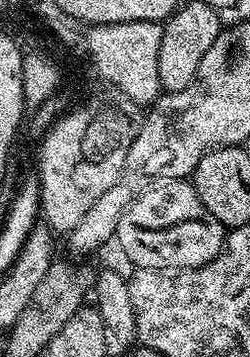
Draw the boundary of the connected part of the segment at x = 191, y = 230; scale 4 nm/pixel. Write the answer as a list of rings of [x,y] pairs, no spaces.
[[[164,211],[164,229],[142,229],[134,227],[122,217],[118,224],[116,245],[126,252],[131,266],[139,269],[160,269],[177,271],[179,269],[199,269],[207,265],[216,255],[221,253],[226,244],[228,230],[220,223],[220,219],[204,219],[202,223],[184,223],[166,227],[166,211]]]

